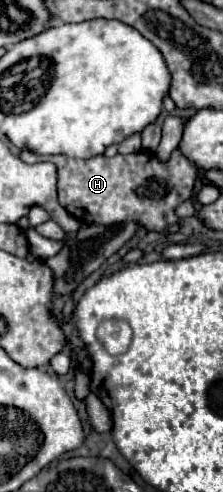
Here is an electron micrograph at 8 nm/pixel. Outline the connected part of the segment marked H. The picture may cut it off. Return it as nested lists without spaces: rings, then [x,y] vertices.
[[[21,151],[21,161],[37,163],[37,161],[51,161],[57,167],[57,197],[59,203],[81,223],[97,223],[97,225],[111,225],[121,221],[139,221],[149,231],[179,231],[179,217],[175,215],[175,207],[193,195],[193,185],[197,181],[195,165],[185,159],[179,151],[171,155],[167,163],[161,163],[153,153],[133,153],[133,155],[115,155],[105,157],[97,155],[91,159],[75,159],[67,155],[35,155],[31,151]]]

